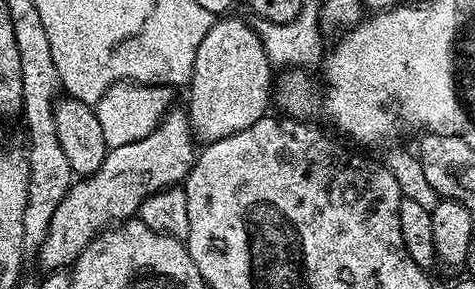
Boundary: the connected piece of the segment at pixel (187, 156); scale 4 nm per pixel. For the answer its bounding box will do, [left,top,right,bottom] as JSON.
[38,109,198,271]

